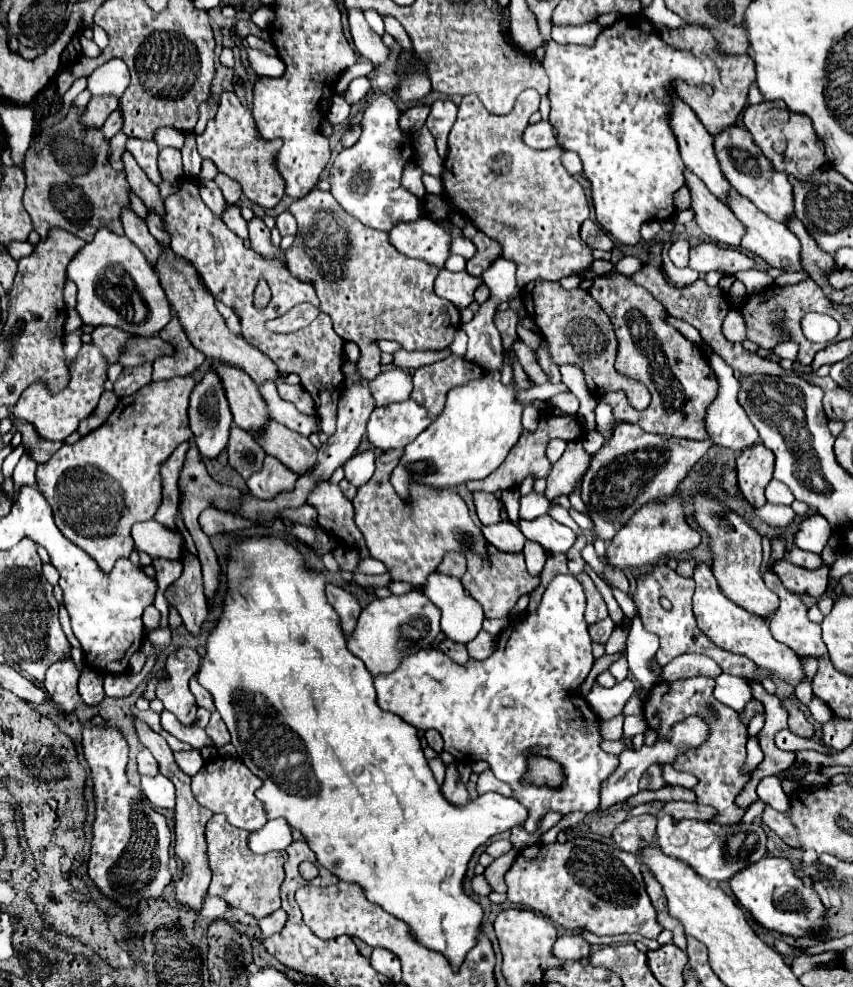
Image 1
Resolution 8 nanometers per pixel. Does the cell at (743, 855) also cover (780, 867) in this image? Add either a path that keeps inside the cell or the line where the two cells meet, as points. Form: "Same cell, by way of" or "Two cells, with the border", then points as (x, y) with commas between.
Two cells, with the border (729, 881), (736, 872), (743, 870), (748, 864), (753, 864), (767, 856)

